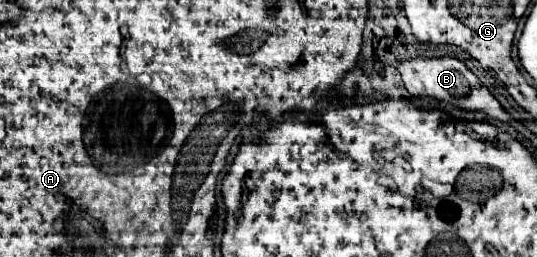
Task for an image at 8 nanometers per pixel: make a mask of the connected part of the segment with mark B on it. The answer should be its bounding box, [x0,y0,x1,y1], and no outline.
[397,56,521,128]

